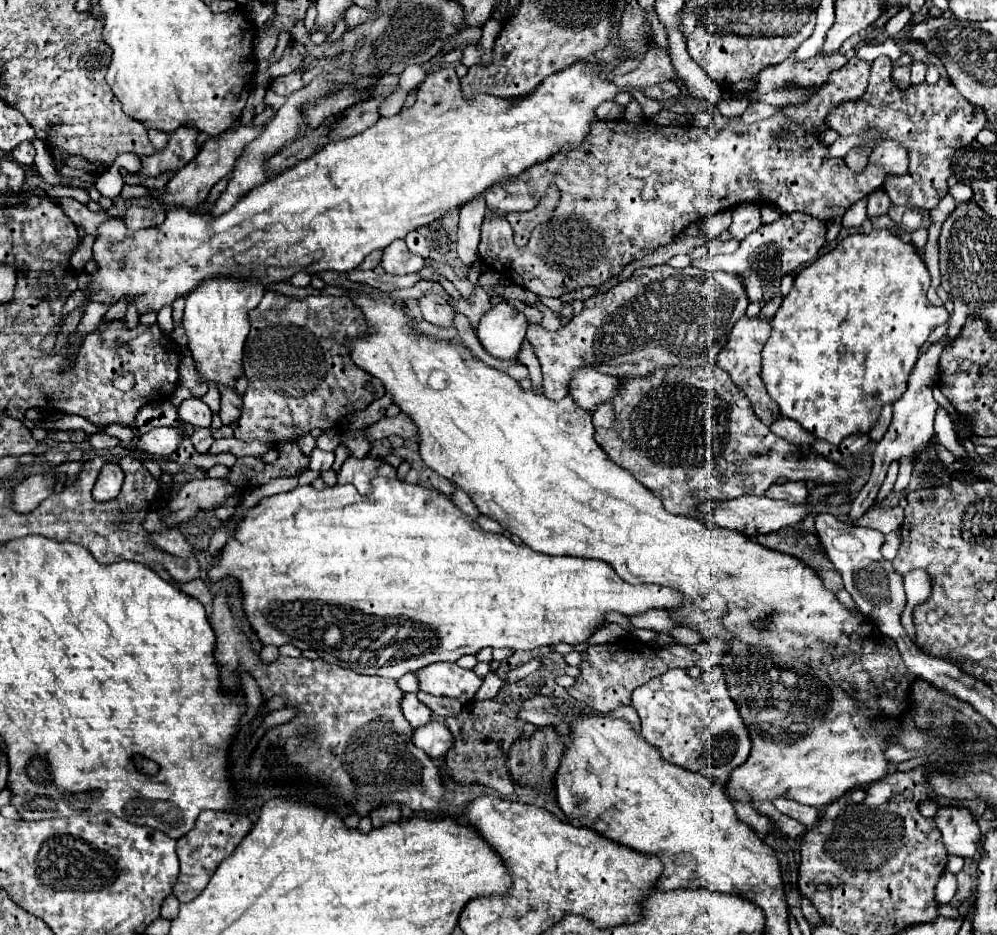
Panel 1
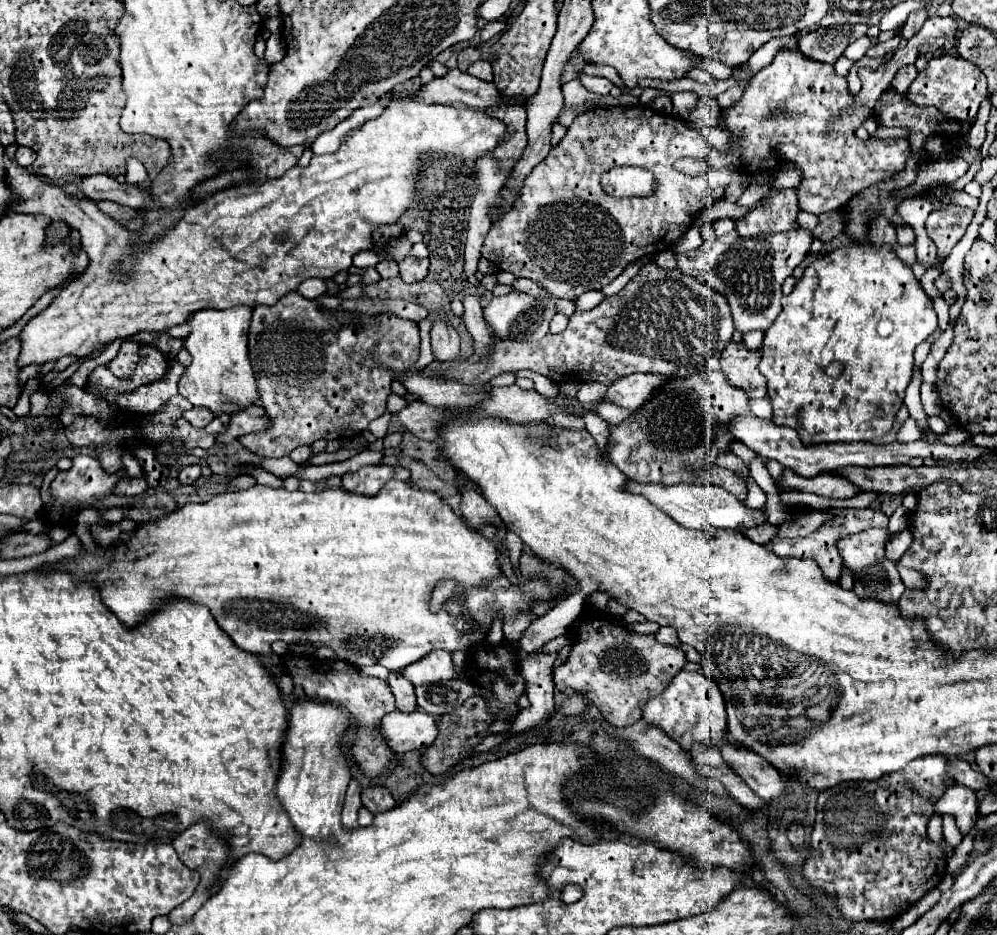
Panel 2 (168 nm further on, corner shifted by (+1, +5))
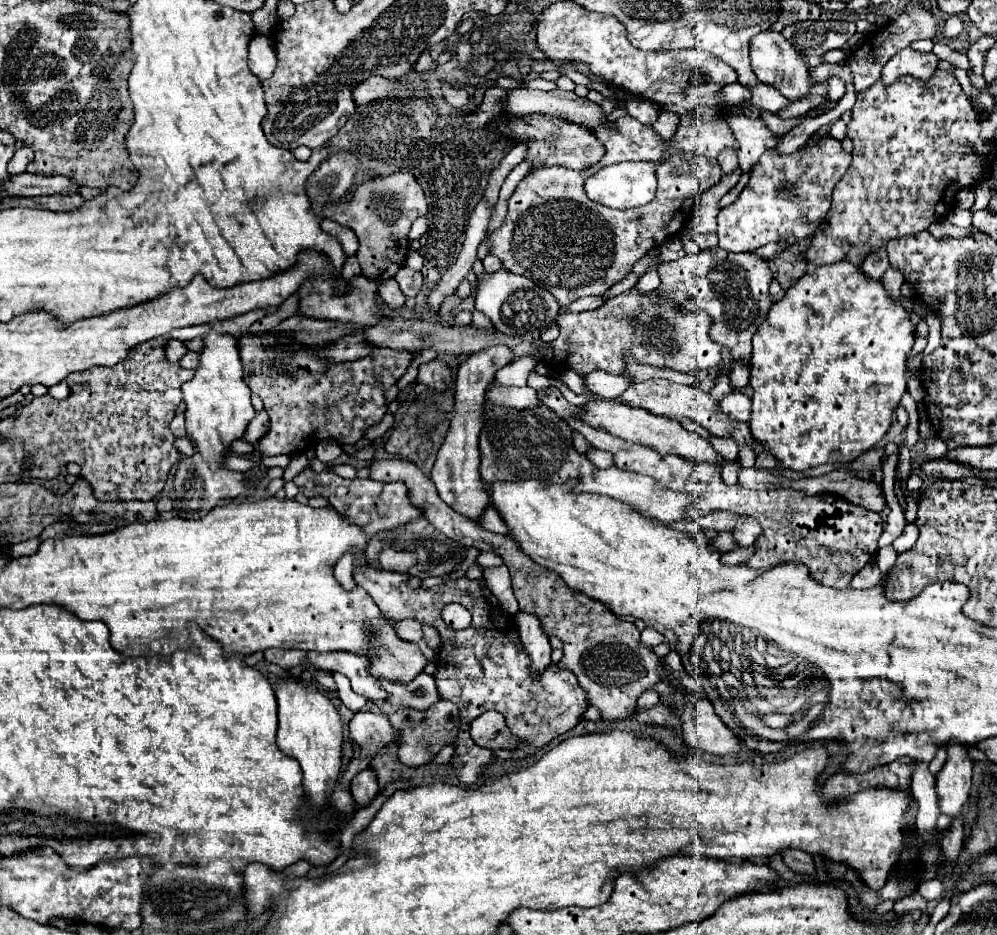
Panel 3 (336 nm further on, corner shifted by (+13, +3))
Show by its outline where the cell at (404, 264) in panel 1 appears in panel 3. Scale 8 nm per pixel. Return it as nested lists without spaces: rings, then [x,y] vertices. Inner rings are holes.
[[[402,266],[398,270],[398,274],[394,276],[394,280],[400,284],[400,288],[402,288],[406,298],[414,298],[420,292],[420,288],[422,288],[424,276],[422,276],[422,272],[416,272],[416,270],[410,270],[410,268]]]

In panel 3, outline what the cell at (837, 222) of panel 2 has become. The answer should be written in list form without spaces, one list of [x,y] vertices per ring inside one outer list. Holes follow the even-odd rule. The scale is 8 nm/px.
[[[824,136],[816,144],[808,142],[802,148],[798,148],[794,154],[778,154],[776,150],[766,150],[760,160],[754,164],[750,172],[750,180],[740,192],[738,200],[718,214],[718,246],[728,252],[752,252],[768,242],[780,242],[780,244],[794,244],[810,238],[816,228],[822,224],[830,210],[832,200],[832,188],[836,182],[844,176],[844,172],[850,166],[852,156],[842,150],[840,142],[832,136]]]

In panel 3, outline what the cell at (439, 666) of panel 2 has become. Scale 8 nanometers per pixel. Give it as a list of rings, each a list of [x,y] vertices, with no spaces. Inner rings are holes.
[[[368,620],[364,622],[368,634],[374,634],[374,640],[380,642],[378,650],[370,658],[370,674],[378,678],[408,682],[418,676],[424,666],[426,658],[420,648],[412,642],[404,642],[396,636],[394,626],[386,620]]]

